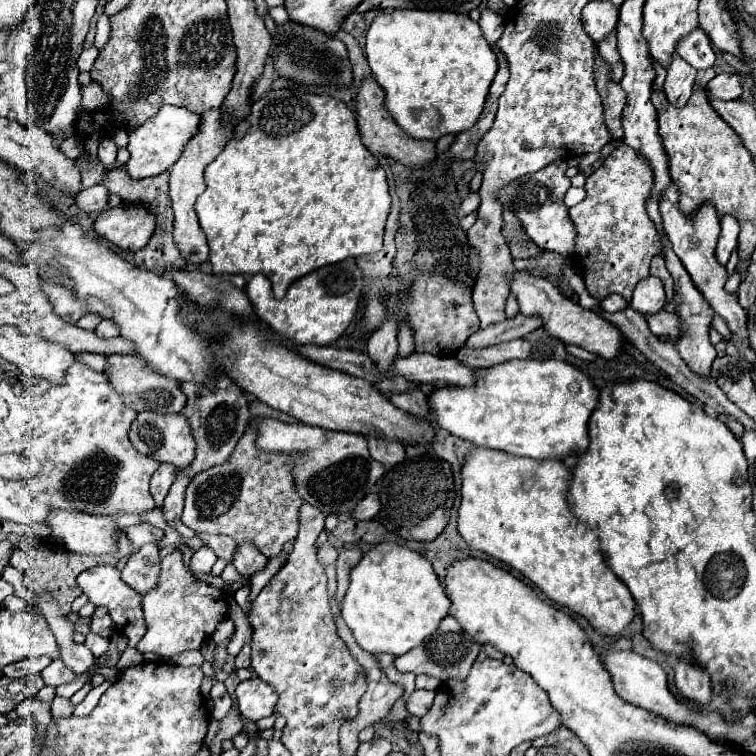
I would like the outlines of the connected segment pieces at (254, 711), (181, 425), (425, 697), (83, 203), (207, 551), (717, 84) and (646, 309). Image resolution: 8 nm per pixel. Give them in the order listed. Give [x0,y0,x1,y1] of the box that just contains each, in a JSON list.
[[236,676,278,720],[130,412,194,470],[406,690,436,718],[74,184,108,212],[190,546,216,574],[708,74,742,100],[630,276,666,316]]

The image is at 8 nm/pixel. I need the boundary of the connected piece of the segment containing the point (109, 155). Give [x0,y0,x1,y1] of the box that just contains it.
[97,138,117,166]

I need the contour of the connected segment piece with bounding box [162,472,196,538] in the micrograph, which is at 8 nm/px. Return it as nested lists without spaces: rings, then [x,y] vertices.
[[[178,472],[176,480],[174,480],[172,488],[168,490],[168,496],[164,498],[164,504],[162,504],[166,523],[184,538],[192,538],[196,535],[192,529],[186,528],[181,521],[184,510],[184,492],[186,492],[188,484],[190,484],[190,476],[186,476],[184,472]]]

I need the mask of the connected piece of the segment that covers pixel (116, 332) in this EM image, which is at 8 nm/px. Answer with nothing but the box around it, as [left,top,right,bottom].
[94,320,120,338]

